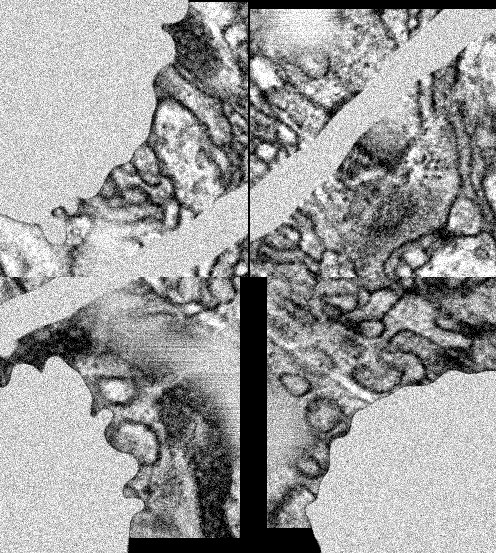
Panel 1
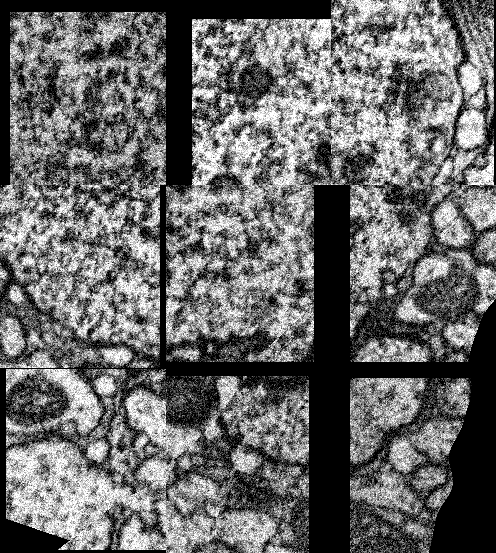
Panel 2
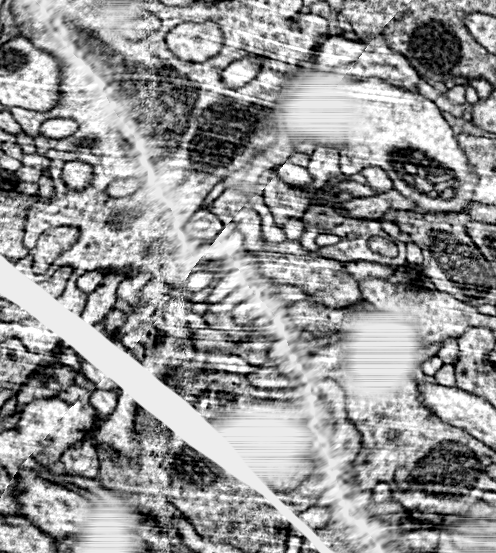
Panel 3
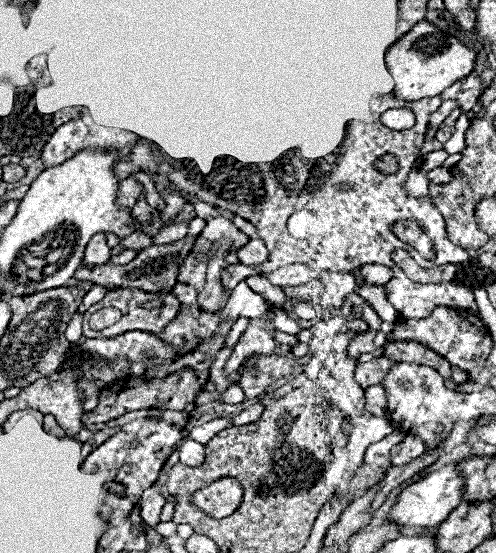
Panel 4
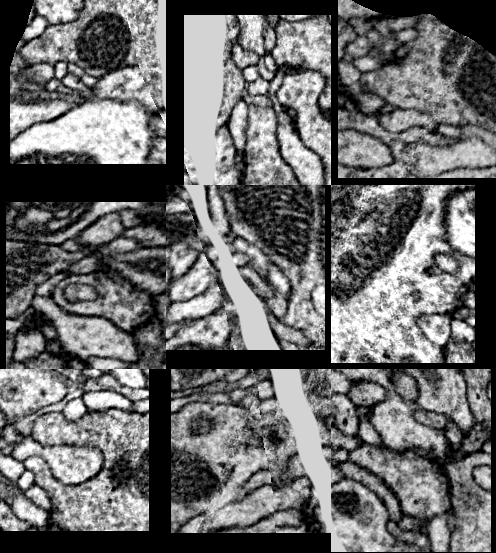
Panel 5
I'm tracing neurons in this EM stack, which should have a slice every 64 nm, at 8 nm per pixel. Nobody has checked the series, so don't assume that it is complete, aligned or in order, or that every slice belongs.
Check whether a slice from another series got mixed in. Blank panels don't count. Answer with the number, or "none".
2

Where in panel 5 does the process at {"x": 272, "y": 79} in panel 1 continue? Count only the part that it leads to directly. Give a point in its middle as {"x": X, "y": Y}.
{"x": 73, "y": 410}

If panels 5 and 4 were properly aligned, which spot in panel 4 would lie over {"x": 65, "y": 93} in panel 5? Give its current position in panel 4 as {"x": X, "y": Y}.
{"x": 11, "y": 186}

